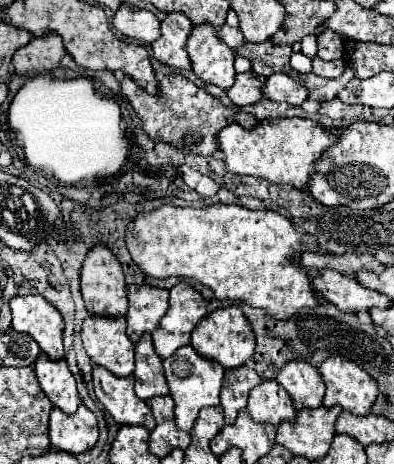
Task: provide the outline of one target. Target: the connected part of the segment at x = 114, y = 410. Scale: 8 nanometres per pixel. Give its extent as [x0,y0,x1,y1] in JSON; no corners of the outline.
[93,367,155,431]

